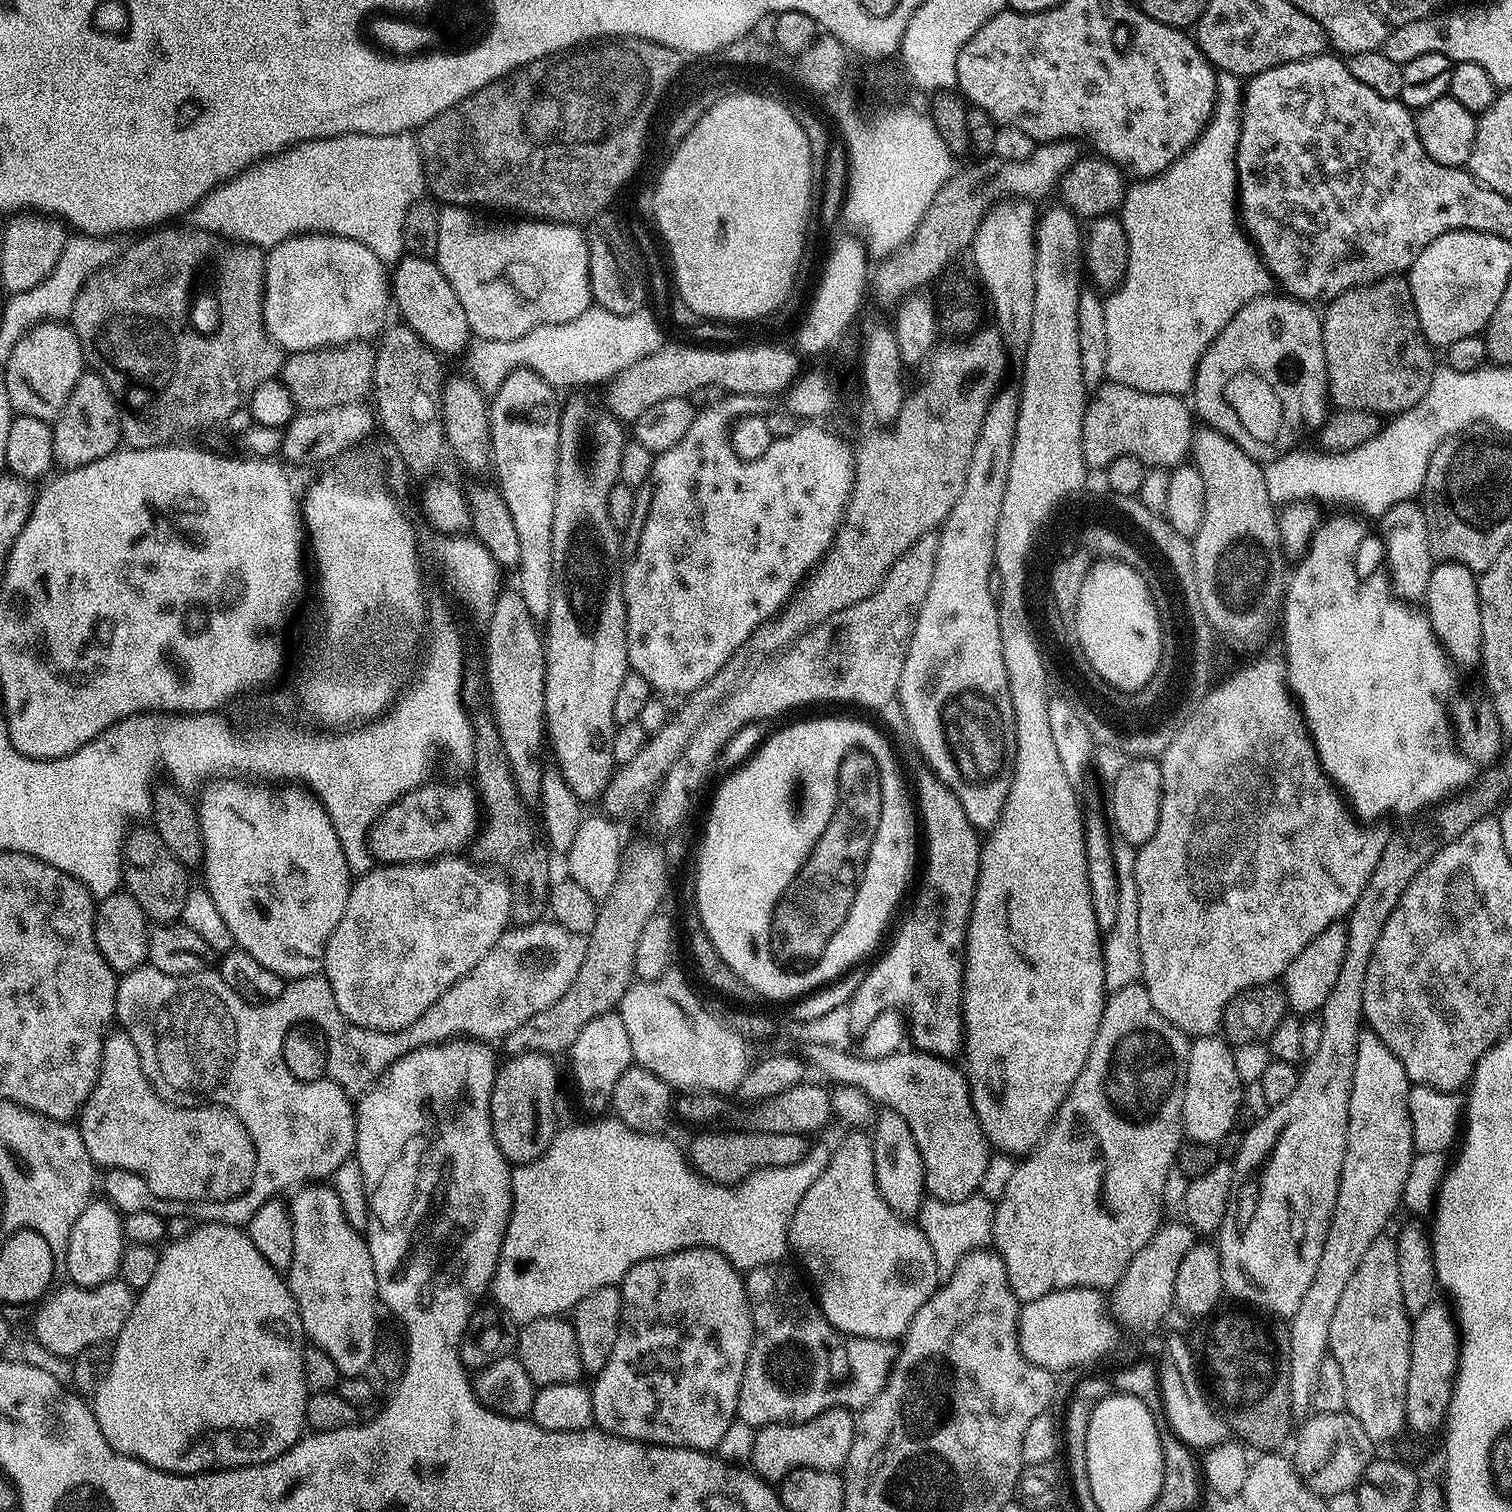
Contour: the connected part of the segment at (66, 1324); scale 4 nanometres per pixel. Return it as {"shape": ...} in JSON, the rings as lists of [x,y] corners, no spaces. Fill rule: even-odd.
{"shape":[[[113,1278],[107,1280],[106,1283],[100,1284],[97,1288],[78,1288],[75,1286],[60,1286],[55,1289],[35,1309],[36,1321],[33,1322],[34,1339],[39,1342],[50,1354],[58,1354],[65,1358],[75,1358],[82,1350],[86,1350],[86,1346],[94,1346],[95,1344],[104,1346],[115,1341],[116,1335],[122,1330],[122,1326],[126,1326],[126,1318],[130,1318],[130,1310],[134,1306],[136,1296],[134,1289],[123,1280]]]}

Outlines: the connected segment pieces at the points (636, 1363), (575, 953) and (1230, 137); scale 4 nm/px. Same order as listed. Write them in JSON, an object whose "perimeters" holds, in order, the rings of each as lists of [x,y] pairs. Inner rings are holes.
{"perimeters":[[[[687,1248],[669,1256],[659,1256],[638,1262],[624,1275],[619,1285],[622,1298],[620,1311],[620,1329],[618,1338],[614,1338],[614,1350],[610,1350],[610,1359],[600,1372],[595,1373],[591,1381],[595,1427],[611,1436],[621,1436],[627,1440],[639,1440],[641,1444],[663,1444],[665,1448],[693,1448],[699,1452],[711,1453],[722,1442],[726,1429],[736,1419],[738,1390],[742,1386],[742,1374],[752,1345],[752,1312],[748,1308],[748,1295],[744,1289],[745,1277],[741,1269],[736,1268],[720,1252],[712,1248]]],[[[537,922],[534,924],[522,924],[509,927],[508,931],[501,934],[498,938],[498,942],[492,947],[490,954],[486,954],[486,958],[482,958],[482,962],[478,962],[478,966],[474,966],[474,970],[470,970],[470,974],[466,974],[461,980],[454,982],[454,986],[450,986],[450,990],[446,990],[446,994],[442,994],[442,998],[438,998],[438,1002],[434,1002],[434,1006],[430,1006],[430,1010],[426,1010],[426,1014],[422,1014],[422,1018],[418,1018],[418,1022],[410,1022],[410,1026],[406,1026],[406,1030],[398,1030],[397,1032],[375,1032],[374,1030],[366,1030],[362,1026],[354,1026],[354,1022],[350,1022],[338,1010],[338,1006],[334,1002],[334,994],[330,990],[330,982],[323,974],[304,976],[300,980],[293,980],[285,983],[282,994],[278,994],[278,998],[274,998],[265,1004],[250,1004],[238,994],[234,994],[234,990],[230,990],[230,986],[226,986],[226,982],[222,982],[219,971],[216,970],[199,972],[198,974],[190,974],[189,976],[171,976],[170,974],[162,974],[162,970],[158,970],[157,968],[141,966],[132,972],[123,973],[123,975],[119,977],[116,986],[115,1019],[118,1021],[122,1031],[124,1031],[124,1033],[134,1042],[134,1046],[138,1046],[138,1058],[142,1062],[142,1070],[146,1074],[146,1078],[152,1084],[152,1089],[155,1090],[162,1099],[177,1106],[207,1106],[209,1104],[219,1104],[221,1108],[228,1108],[231,1110],[242,1122],[242,1126],[246,1126],[246,1130],[254,1142],[254,1150],[256,1151],[256,1169],[252,1175],[252,1185],[248,1187],[242,1195],[236,1196],[233,1200],[187,1204],[181,1200],[158,1198],[153,1192],[148,1191],[146,1182],[138,1174],[123,1172],[120,1168],[114,1168],[103,1173],[102,1192],[103,1188],[105,1192],[103,1195],[110,1201],[112,1207],[121,1214],[146,1210],[147,1212],[156,1212],[158,1215],[165,1218],[176,1215],[186,1215],[195,1218],[200,1222],[244,1226],[247,1225],[250,1217],[256,1213],[258,1206],[262,1206],[267,1200],[273,1199],[277,1194],[280,1194],[280,1191],[282,1191],[283,1188],[293,1187],[292,1189],[295,1189],[297,1186],[304,1186],[309,1182],[320,1182],[325,1178],[331,1177],[332,1172],[338,1170],[338,1166],[342,1166],[342,1162],[349,1159],[356,1150],[356,1109],[353,1101],[348,1101],[348,1096],[344,1092],[349,1092],[353,1098],[363,1096],[369,1088],[376,1087],[381,1074],[385,1072],[391,1064],[398,1062],[398,1058],[402,1058],[414,1050],[425,1048],[431,1044],[443,1044],[446,1040],[454,1040],[457,1038],[467,1038],[469,1040],[478,1040],[481,1042],[493,1042],[492,1040],[496,1040],[496,1042],[503,1041],[505,1036],[510,1035],[514,1030],[518,1030],[518,1026],[522,1026],[522,1022],[526,1022],[526,1018],[534,1018],[534,1014],[538,1014],[538,1010],[546,1010],[546,1006],[558,1002],[558,998],[562,998],[562,994],[566,994],[566,990],[570,990],[570,982],[574,982],[574,977],[577,976],[578,969],[582,967],[582,958],[586,958],[586,950],[588,949],[587,939],[578,934],[574,934],[570,930],[566,930],[562,926],[558,926],[554,922],[547,922],[548,924],[544,923],[545,922]],[[298,1022],[312,1024],[324,1033],[324,1037],[328,1043],[328,1071],[326,1073],[327,1078],[325,1079],[315,1080],[314,1082],[307,1084],[298,1078],[294,1078],[290,1074],[290,1070],[286,1070],[286,1062],[282,1058],[282,1042],[286,1038],[288,1031],[290,1031],[290,1029]]],[[[1217,71],[1216,73],[1216,101],[1212,107],[1212,116],[1208,119],[1208,125],[1204,127],[1195,144],[1191,144],[1183,156],[1179,156],[1173,164],[1157,176],[1137,179],[1129,183],[1124,190],[1124,203],[1118,209],[1118,215],[1122,226],[1126,230],[1126,242],[1130,246],[1128,265],[1124,281],[1119,286],[1107,293],[1104,300],[1104,325],[1106,326],[1106,370],[1107,379],[1114,384],[1130,386],[1134,390],[1142,390],[1150,394],[1174,394],[1183,397],[1184,391],[1191,389],[1196,382],[1196,368],[1204,351],[1218,338],[1218,334],[1234,318],[1242,306],[1246,306],[1251,300],[1265,295],[1268,287],[1273,287],[1274,281],[1268,272],[1255,244],[1248,239],[1242,231],[1242,225],[1238,219],[1238,189],[1236,186],[1236,147],[1240,137],[1240,106],[1244,102],[1244,84],[1241,77],[1229,72]]]]}

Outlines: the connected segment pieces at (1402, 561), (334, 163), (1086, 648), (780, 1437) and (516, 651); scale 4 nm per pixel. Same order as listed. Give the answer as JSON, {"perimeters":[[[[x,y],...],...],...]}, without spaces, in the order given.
{"perimeters":[[[[1403,500],[1398,502],[1398,506],[1390,506],[1390,510],[1386,510],[1386,514],[1379,517],[1378,524],[1381,534],[1384,535],[1384,552],[1388,555],[1386,571],[1390,577],[1392,591],[1405,602],[1423,601],[1434,567],[1423,507],[1416,500]]],[[[407,132],[390,134],[389,136],[371,136],[370,134],[346,134],[345,136],[331,136],[325,140],[304,140],[300,144],[294,144],[290,148],[285,148],[283,152],[277,152],[274,156],[269,156],[267,160],[257,160],[251,164],[245,172],[239,172],[232,180],[227,180],[225,184],[220,184],[206,198],[202,198],[200,203],[192,209],[190,213],[191,227],[201,231],[229,236],[232,242],[241,244],[253,244],[255,248],[265,250],[278,246],[291,236],[300,236],[304,232],[329,232],[331,236],[341,236],[350,238],[354,242],[362,242],[386,266],[395,266],[400,257],[405,255],[404,239],[402,238],[402,225],[406,223],[406,210],[414,206],[416,200],[425,195],[426,185],[424,182],[424,171],[420,161],[420,148],[416,145],[416,136]]],[[[1097,559],[1078,597],[1076,632],[1081,651],[1112,687],[1138,691],[1147,686],[1160,667],[1163,630],[1159,611],[1142,574],[1122,562]]],[[[831,1408],[801,1424],[771,1424],[757,1431],[751,1471],[762,1480],[779,1482],[799,1468],[813,1468],[834,1472],[843,1469],[854,1442],[856,1422],[846,1408]]],[[[504,588],[495,600],[491,614],[486,618],[485,685],[488,708],[502,738],[503,749],[510,762],[512,777],[519,796],[525,803],[540,799],[544,763],[540,758],[546,744],[545,708],[545,654],[538,624],[514,588]]]]}

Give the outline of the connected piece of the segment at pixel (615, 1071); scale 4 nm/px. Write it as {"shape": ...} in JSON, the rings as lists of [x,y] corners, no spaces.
{"shape":[[[613,1010],[606,1014],[598,1014],[574,1038],[570,1049],[572,1056],[572,1084],[576,1087],[576,1096],[580,1104],[592,1114],[600,1114],[612,1102],[614,1086],[618,1078],[627,1068],[633,1067],[634,1061],[630,1050],[630,1034],[626,1034],[626,1026],[622,1023],[619,1011]]]}

